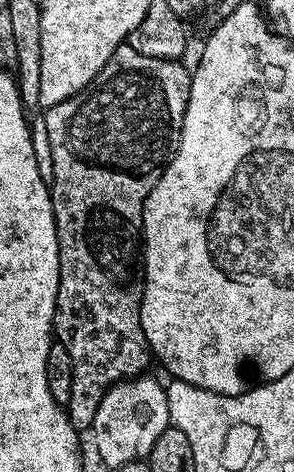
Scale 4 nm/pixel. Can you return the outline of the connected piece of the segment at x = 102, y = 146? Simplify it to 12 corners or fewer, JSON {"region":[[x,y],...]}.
{"region":[[120,45],[49,107],[70,423],[152,362],[142,213],[181,61]]}

